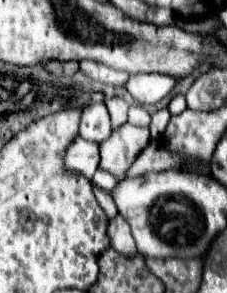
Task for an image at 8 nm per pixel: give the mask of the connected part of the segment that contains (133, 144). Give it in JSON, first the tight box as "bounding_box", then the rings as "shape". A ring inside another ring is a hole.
{"bounding_box":[99,121,149,181],"shape":[[[127,121],[121,127],[117,127],[107,141],[101,143],[99,167],[115,173],[117,179],[121,181],[127,167],[135,161],[135,157],[147,143],[149,143],[149,129],[131,125]]]}

